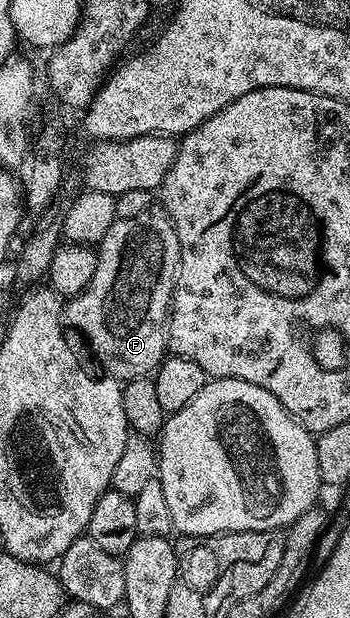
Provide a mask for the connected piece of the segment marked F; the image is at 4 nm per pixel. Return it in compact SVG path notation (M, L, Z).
M152 205L145 213L137 213L137 217L129 217L128 219L116 219L115 223L109 229L109 233L105 233L105 237L97 245L97 254L99 264L93 273L93 277L89 281L89 285L80 295L68 298L65 303L65 319L68 324L71 323L87 338L87 343L91 346L93 354L99 358L99 363L104 367L106 374L112 379L120 381L128 381L139 379L143 376L150 376L155 368L163 362L165 352L167 351L167 321L171 313L171 294L175 288L175 274L179 271L179 242L177 241L177 233L175 226L171 223L171 218L164 213L162 206Z

